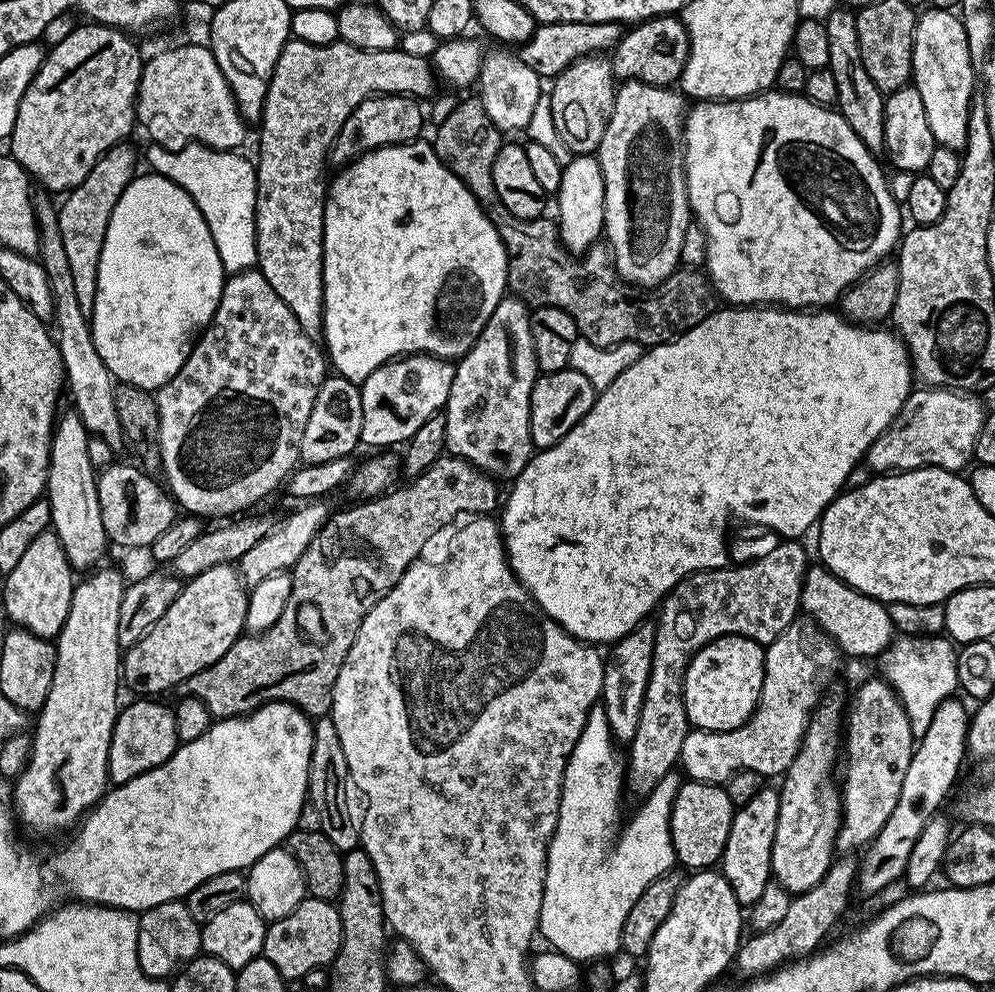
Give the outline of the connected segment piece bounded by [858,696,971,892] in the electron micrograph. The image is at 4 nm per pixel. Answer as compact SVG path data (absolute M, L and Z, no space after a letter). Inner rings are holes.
M951 696L939 704L926 734L919 737L902 782L898 803L879 834L863 849L864 861L858 864L859 891L861 888L864 892L880 892L903 877L918 836L926 823L939 813L942 802L955 784L968 752L968 725L971 722L969 710L956 699Z

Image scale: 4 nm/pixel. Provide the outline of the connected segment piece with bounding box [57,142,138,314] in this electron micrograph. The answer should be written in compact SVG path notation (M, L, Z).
M125 142L106 150L106 154L94 162L94 170L63 197L64 205L61 203L58 208L58 234L62 234L62 247L66 249L78 306L82 306L85 314L91 313L98 294L98 262L102 258L102 242L106 242L106 226L110 226L110 214L114 214L122 190L126 190L138 172L136 152L130 145Z

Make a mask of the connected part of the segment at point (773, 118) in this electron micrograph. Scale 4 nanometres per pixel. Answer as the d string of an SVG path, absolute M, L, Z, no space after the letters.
M769 90L759 92L756 96L747 96L744 100L701 100L693 103L687 109L684 118L684 173L688 179L688 206L691 215L694 217L695 223L704 227L704 233L708 239L708 263L706 265L706 275L712 281L712 287L716 289L719 299L728 306L783 306L789 310L820 310L825 306L832 306L840 299L840 295L847 290L855 281L859 280L864 273L869 272L875 264L881 263L885 258L893 255L894 249L897 247L898 241L902 236L902 227L900 228L900 212L902 216L901 205L892 197L889 177L884 176L884 172L880 169L880 164L875 155L869 152L868 147L862 142L862 138L858 138L858 134L854 134L854 130L850 130L850 122L846 122L846 118L835 107L827 104L819 104L813 100L809 100L803 94L794 94L790 92L782 92L779 90Z

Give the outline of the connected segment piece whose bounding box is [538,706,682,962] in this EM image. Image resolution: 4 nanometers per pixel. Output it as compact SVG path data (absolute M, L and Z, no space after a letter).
M603 707L593 708L564 771L558 822L552 841L548 844L538 932L552 943L549 945L555 951L577 962L600 960L603 956L619 953L622 922L626 922L626 914L630 914L630 909L634 902L638 902L642 890L646 890L646 886L650 886L654 878L673 871L677 863L670 834L670 814L682 783L681 777L675 771L668 772L666 778L662 778L662 782L654 786L650 795L637 807L640 809L629 818L624 833L616 840L616 823L620 820L620 792L622 796L626 788L626 768L621 757L620 760L616 757L615 746L617 747Z

